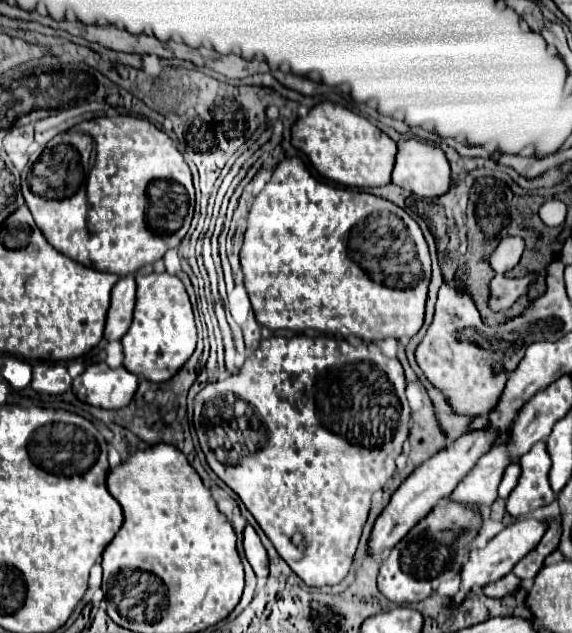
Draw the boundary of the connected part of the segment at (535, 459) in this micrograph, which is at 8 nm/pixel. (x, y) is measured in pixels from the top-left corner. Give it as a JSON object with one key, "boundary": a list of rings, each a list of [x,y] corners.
{"boundary":[[[536,442],[530,448],[530,452],[526,452],[520,458],[520,466],[522,466],[520,480],[516,488],[510,492],[506,502],[506,510],[514,518],[556,500],[556,494],[548,484],[548,470],[552,462],[544,442]]]}

